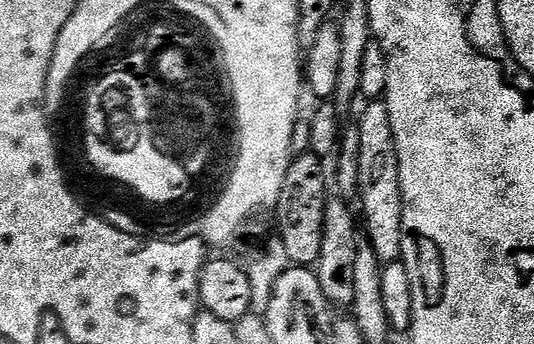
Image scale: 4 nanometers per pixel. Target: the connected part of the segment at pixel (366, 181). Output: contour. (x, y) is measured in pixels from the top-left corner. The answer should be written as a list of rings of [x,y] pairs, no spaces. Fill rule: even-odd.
[[[368,102],[363,106],[365,107],[364,113],[358,117],[360,137],[362,138],[360,194],[358,197],[359,203],[364,203],[362,224],[366,229],[366,239],[374,246],[374,254],[379,260],[396,262],[401,259],[404,199],[400,189],[400,171],[394,146],[394,134],[390,126],[390,114],[387,103],[384,102]]]

